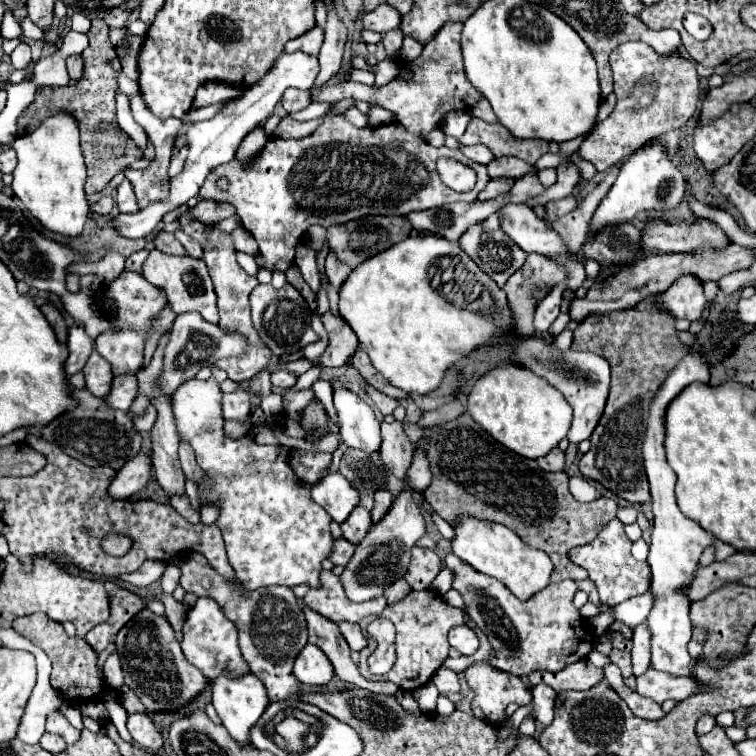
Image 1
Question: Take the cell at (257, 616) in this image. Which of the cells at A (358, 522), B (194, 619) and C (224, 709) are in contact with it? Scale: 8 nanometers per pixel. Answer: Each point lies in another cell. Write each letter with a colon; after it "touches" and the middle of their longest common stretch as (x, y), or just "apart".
A: apart
B: touches (233, 625)
C: touches (263, 685)

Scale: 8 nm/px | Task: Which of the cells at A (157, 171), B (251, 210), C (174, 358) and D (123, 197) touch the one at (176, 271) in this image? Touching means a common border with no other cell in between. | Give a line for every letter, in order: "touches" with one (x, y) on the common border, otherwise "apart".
A: apart
B: apart
C: touches (198, 314)
D: apart

